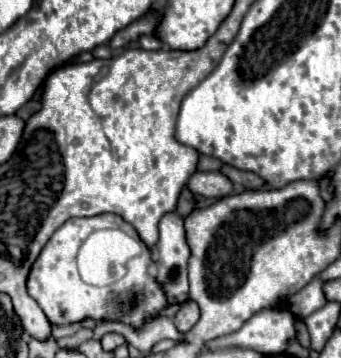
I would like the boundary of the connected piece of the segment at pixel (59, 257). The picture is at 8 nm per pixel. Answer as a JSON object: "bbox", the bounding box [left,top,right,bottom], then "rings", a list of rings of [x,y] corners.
{"bbox":[28,214,166,326],"rings":[[[104,214],[98,218],[70,218],[54,232],[30,270],[28,292],[40,304],[44,314],[48,314],[48,320],[54,326],[78,322],[88,316],[102,322],[120,320],[140,326],[144,318],[154,316],[166,304],[164,294],[160,294],[160,286],[156,286],[156,280],[148,274],[154,260],[146,246],[138,248],[136,256],[132,256],[132,248],[120,250],[122,254],[114,254],[116,250],[110,248],[82,248],[82,242],[94,230],[102,228],[120,228],[132,238],[138,236],[136,230],[116,214]]]}

